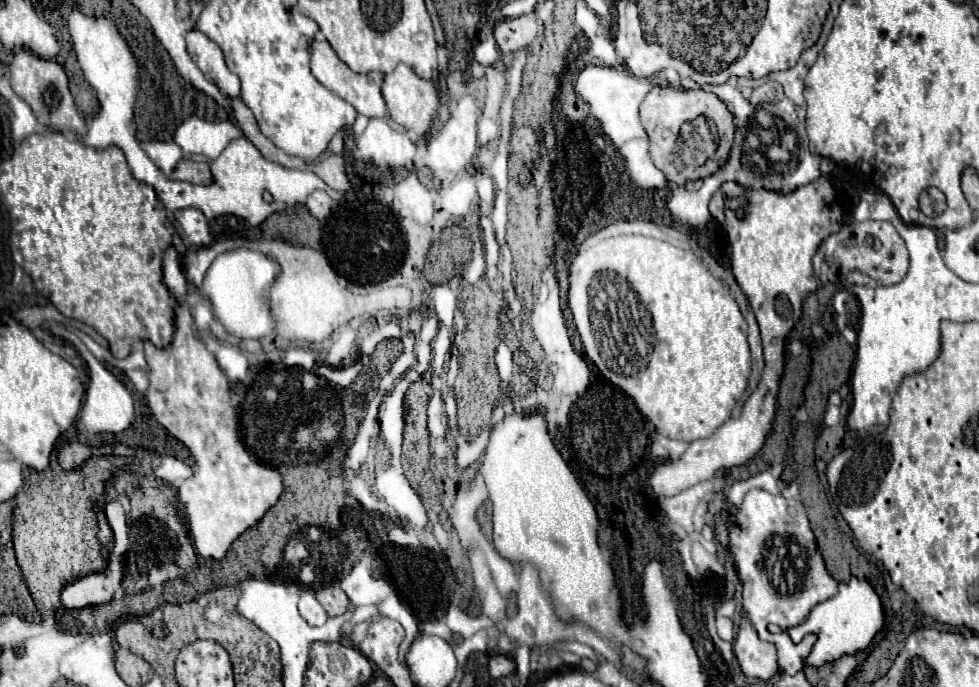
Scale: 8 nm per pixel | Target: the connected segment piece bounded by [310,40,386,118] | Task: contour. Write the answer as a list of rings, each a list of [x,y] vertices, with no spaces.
[[[314,40],[312,42],[312,58],[310,58],[310,68],[312,74],[316,76],[316,80],[326,86],[330,92],[334,92],[336,96],[340,96],[342,100],[350,102],[360,114],[368,116],[368,118],[384,118],[386,116],[386,104],[384,98],[380,94],[380,86],[382,86],[382,78],[386,74],[382,72],[368,72],[368,74],[356,74],[352,72],[340,58],[338,54],[332,50],[332,46],[326,40]]]

